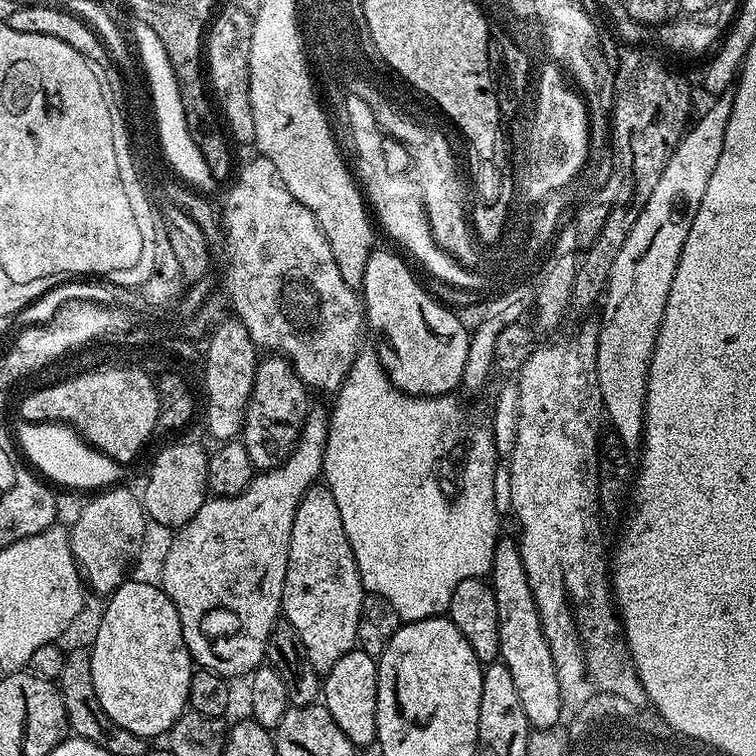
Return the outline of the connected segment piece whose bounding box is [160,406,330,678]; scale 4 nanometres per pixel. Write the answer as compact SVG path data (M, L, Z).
M316 406L309 407L295 450L278 467L253 475L246 490L236 496L205 500L198 514L194 514L194 518L173 535L170 554L166 554L166 566L162 566L160 584L178 610L182 634L188 641L193 661L201 669L229 678L249 674L261 667L272 628L282 612L282 586L286 582L294 514L298 510L298 502L302 502L302 494L321 479L324 470L329 419L325 409L323 412Z

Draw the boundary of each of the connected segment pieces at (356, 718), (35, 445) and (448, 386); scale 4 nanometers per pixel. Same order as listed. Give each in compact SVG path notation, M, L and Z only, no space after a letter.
M359 650L348 652L322 680L322 703L338 722L338 730L350 738L357 749L363 750L376 744L376 707L378 706L378 690L376 689L377 657Z
M22 420L19 421L19 423L16 432L14 428L14 436L23 457L29 462L31 467L34 467L38 472L40 470L42 472L40 474L51 483L56 482L70 488L80 488L82 490L88 490L90 488L96 488L94 490L102 490L113 487L123 478L123 468L125 467L121 461L116 461L104 452L98 451L85 440L77 430L72 429L68 425L60 424L56 421Z
M373 251L366 262L366 274L362 285L362 307L367 323L384 339L384 349L379 349L380 365L390 382L407 396L446 396L460 388L464 379L469 329L462 326L455 311L443 308L434 297L412 277L412 272L392 252Z

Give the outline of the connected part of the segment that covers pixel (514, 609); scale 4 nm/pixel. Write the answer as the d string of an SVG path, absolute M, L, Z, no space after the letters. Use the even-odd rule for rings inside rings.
M515 539L497 540L490 583L494 590L494 602L498 602L499 659L510 670L510 678L514 678L514 687L518 689L518 699L522 701L522 711L526 714L529 725L533 729L553 729L561 723L562 714L558 670L544 636L540 611L530 590L526 566L522 562Z

